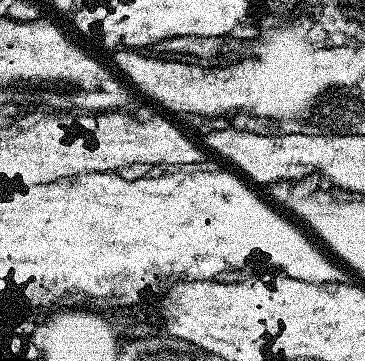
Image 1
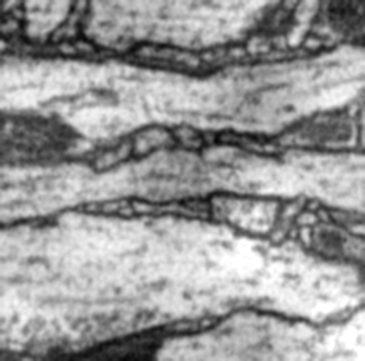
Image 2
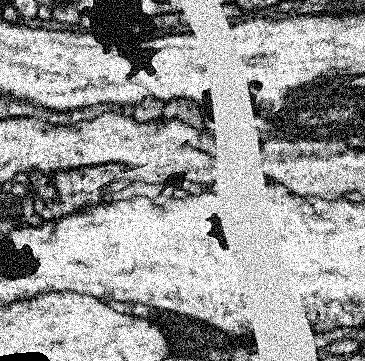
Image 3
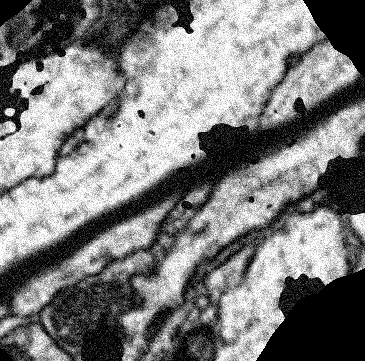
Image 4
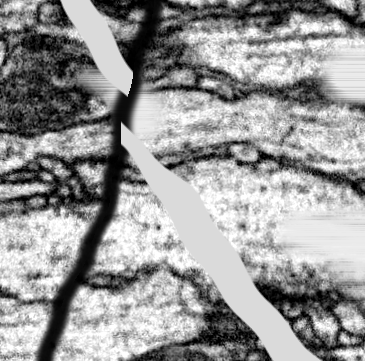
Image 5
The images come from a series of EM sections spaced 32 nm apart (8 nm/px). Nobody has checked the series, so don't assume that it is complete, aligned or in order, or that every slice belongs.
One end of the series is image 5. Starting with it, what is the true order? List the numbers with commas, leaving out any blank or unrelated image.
5, 4, 1, 2, 3

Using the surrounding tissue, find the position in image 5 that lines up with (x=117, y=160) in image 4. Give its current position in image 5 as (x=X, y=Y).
(x=135, y=238)

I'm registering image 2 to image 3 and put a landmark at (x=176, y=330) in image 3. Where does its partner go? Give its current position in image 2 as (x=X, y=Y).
(x=143, y=349)

